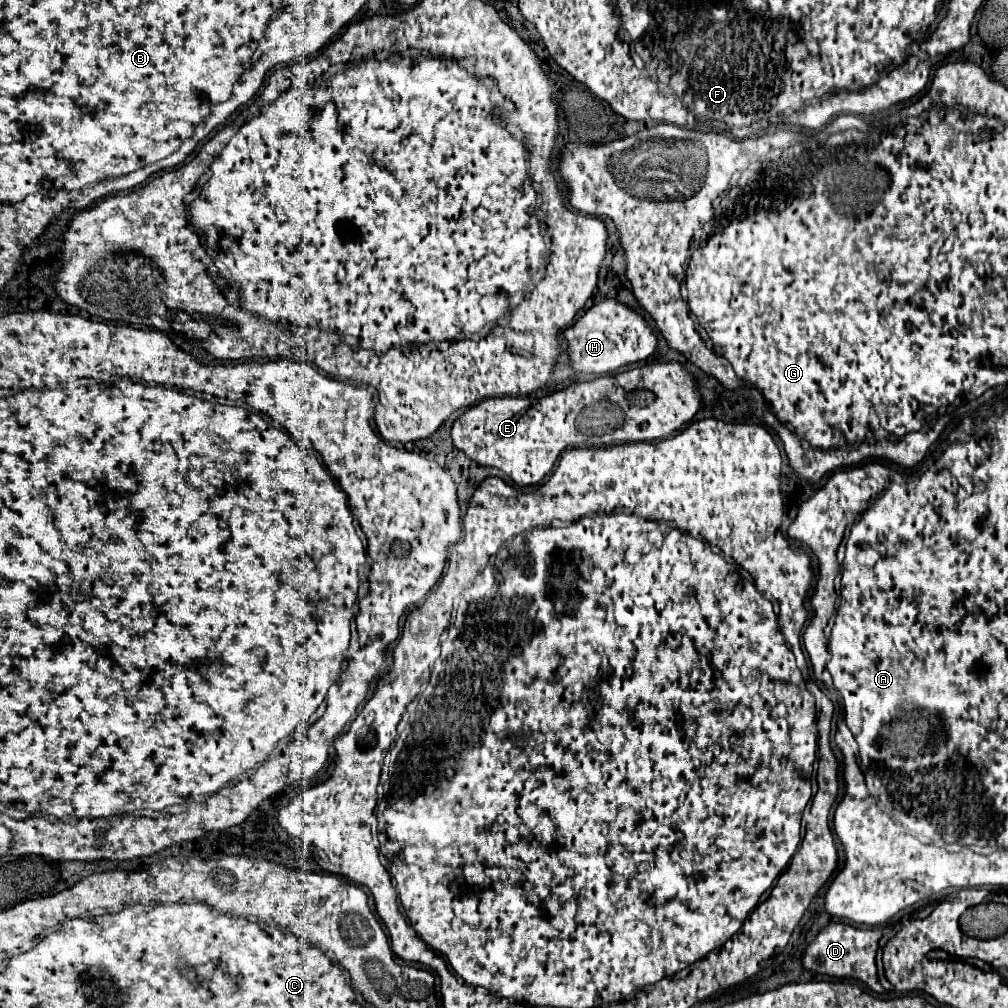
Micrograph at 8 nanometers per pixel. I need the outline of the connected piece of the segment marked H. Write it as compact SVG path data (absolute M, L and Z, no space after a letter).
M606 299L602 303L592 305L574 325L564 329L564 339L568 343L572 369L578 373L592 375L612 373L620 367L644 361L656 349L656 337L648 323L616 299Z

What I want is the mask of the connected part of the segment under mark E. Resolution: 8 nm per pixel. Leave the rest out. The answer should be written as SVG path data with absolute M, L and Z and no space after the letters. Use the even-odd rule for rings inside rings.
M656 363L644 365L620 375L598 377L594 381L576 383L552 395L538 399L528 411L524 411L524 401L516 399L486 399L474 407L470 407L462 417L458 417L452 425L452 439L456 449L464 451L472 461L486 467L496 467L504 471L516 485L528 487L540 483L556 463L556 457L570 447L602 447L602 445L620 445L620 443L636 443L636 441L658 441L670 437L670 433L678 431L686 425L694 413L700 409L700 389L690 373L684 371L678 363ZM590 421L584 435L576 429L576 423Z

